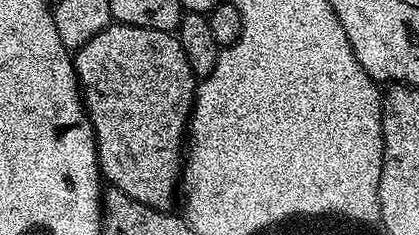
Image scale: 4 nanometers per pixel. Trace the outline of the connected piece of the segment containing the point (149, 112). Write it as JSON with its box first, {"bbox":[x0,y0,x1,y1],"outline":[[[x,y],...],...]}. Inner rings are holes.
{"bbox":[74,23,198,210],"outline":[[[113,23],[108,25],[101,33],[94,35],[90,43],[81,49],[75,50],[74,64],[76,78],[80,81],[80,92],[84,99],[84,108],[88,110],[88,118],[96,136],[96,159],[100,163],[100,172],[105,182],[111,183],[115,188],[121,189],[130,199],[138,199],[138,203],[146,203],[155,209],[171,210],[172,200],[177,200],[178,186],[182,181],[182,162],[186,152],[186,134],[188,132],[188,118],[192,116],[192,106],[196,103],[196,86],[198,78],[186,59],[186,51],[182,51],[182,43],[176,33],[154,31],[146,27],[121,25]]]}

